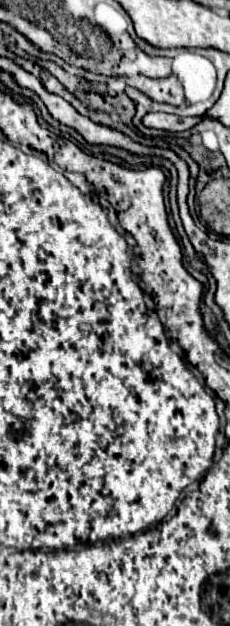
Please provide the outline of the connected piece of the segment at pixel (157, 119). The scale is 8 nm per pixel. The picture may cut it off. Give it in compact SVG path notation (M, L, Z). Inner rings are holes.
M154 112L144 116L144 124L148 128L160 128L160 130L170 130L170 132L182 132L198 124L200 118L182 118L174 114L164 114L164 112Z

